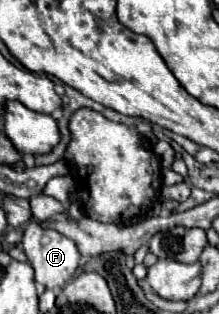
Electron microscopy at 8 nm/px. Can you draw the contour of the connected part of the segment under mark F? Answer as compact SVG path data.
M30 221L30 225L26 227L26 233L22 237L22 247L24 247L24 253L30 261L30 265L36 271L36 281L40 285L44 285L46 289L64 287L74 277L76 269L80 267L78 245L70 237L64 237L62 233L58 233L54 229L42 229L36 221Z

